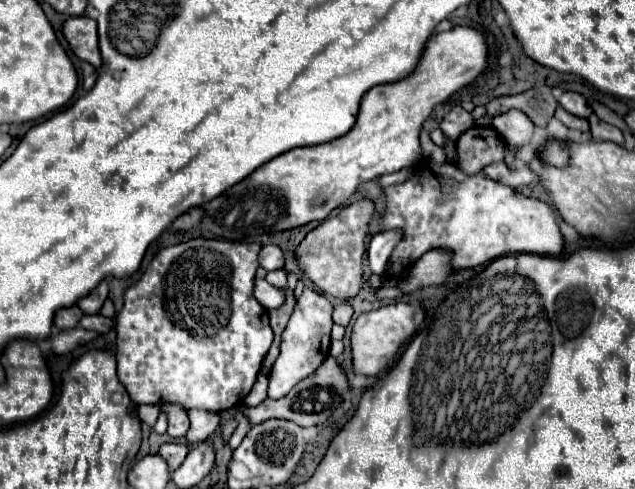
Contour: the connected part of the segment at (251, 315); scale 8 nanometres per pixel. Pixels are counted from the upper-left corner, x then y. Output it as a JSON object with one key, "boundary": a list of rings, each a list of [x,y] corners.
{"boundary":[[[191,239],[165,247],[153,257],[143,277],[125,291],[123,309],[117,315],[117,373],[133,401],[139,405],[177,403],[187,411],[205,409],[215,413],[243,403],[273,341],[267,309],[253,297],[261,248],[257,242]]]}

